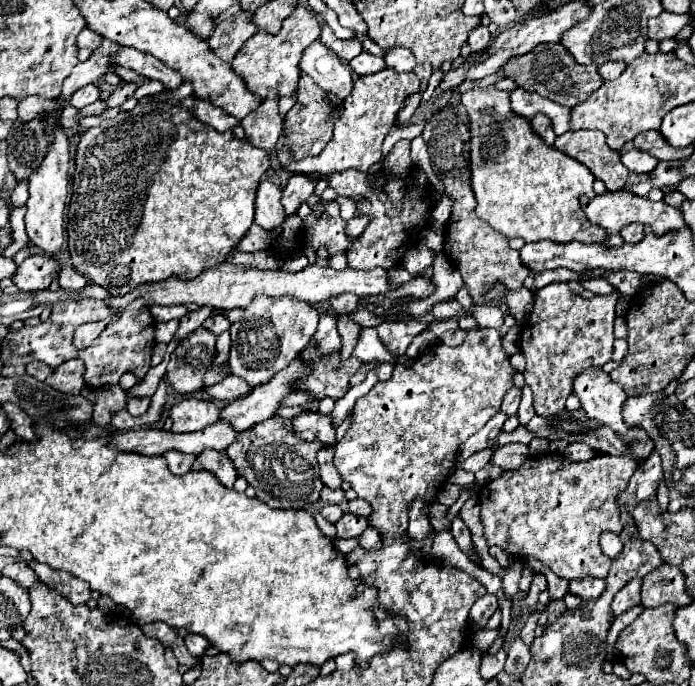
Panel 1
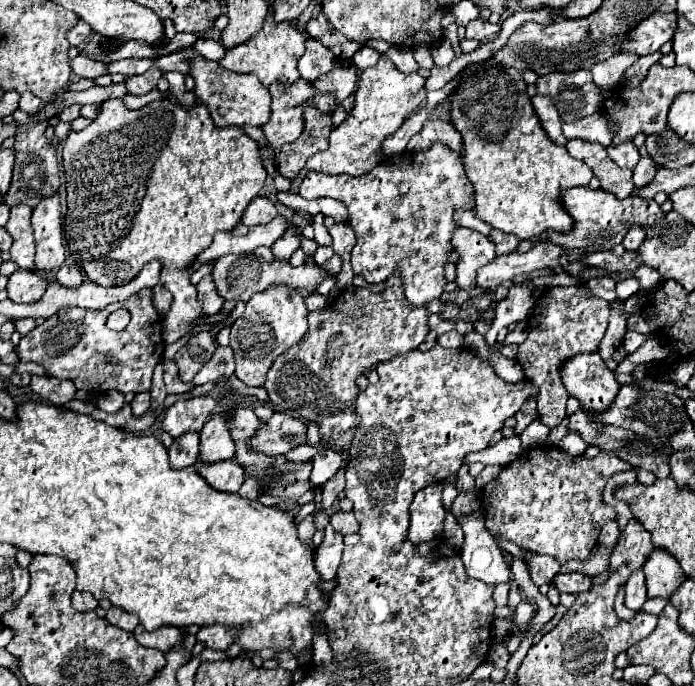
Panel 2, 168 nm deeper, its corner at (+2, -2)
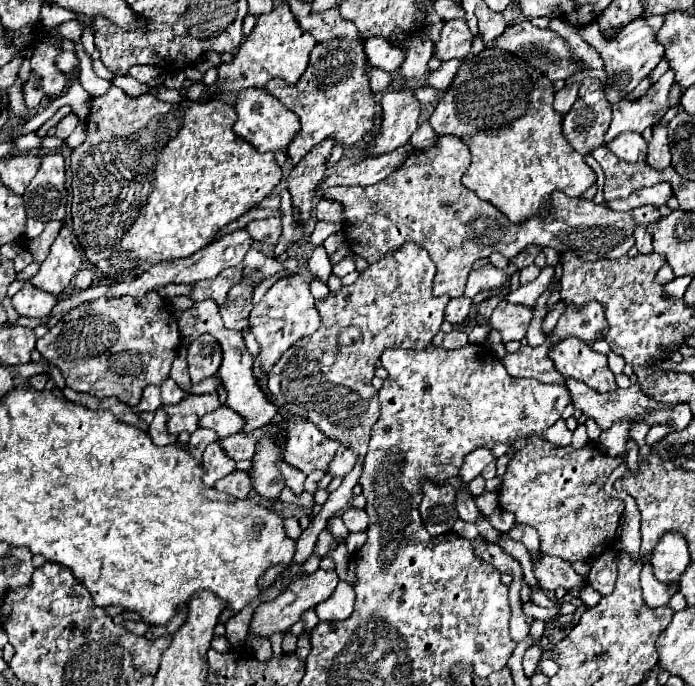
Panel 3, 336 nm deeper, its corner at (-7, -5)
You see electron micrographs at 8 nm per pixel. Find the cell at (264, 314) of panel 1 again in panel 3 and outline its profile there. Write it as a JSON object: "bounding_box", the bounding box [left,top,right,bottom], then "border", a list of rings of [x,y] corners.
{"bounding_box":[250,275,320,371],"border":[[[292,275],[276,281],[260,299],[260,303],[254,305],[250,313],[250,331],[254,333],[256,341],[262,347],[258,355],[260,367],[268,371],[290,345],[294,345],[298,339],[306,335],[312,335],[318,329],[318,325],[320,325],[320,317],[318,317],[318,309],[314,307],[314,297],[310,293],[308,281],[304,281],[300,275]]]}

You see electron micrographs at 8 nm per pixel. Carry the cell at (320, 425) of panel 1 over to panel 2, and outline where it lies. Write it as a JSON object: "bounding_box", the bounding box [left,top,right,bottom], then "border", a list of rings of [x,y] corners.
{"bounding_box":[251,412,307,454],"border":[[[275,412],[251,440],[251,448],[263,454],[287,454],[301,444],[307,444],[307,424],[285,412]]]}

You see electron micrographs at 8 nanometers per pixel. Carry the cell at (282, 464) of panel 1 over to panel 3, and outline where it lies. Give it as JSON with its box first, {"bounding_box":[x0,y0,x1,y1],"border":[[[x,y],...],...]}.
{"bounding_box":[198,405,244,439],"border":[[[226,405],[218,407],[216,411],[212,411],[212,413],[204,415],[204,417],[200,417],[200,421],[198,421],[198,427],[214,429],[220,435],[220,439],[238,433],[242,425],[244,425],[244,419]]]}

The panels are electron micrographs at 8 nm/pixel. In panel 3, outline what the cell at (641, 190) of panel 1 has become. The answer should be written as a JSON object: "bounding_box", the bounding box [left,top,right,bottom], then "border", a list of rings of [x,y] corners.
{"bounding_box":[648,125,670,169],"border":[[[656,125],[654,135],[648,141],[648,163],[654,169],[666,169],[670,165],[670,141],[666,133],[666,125]]]}

